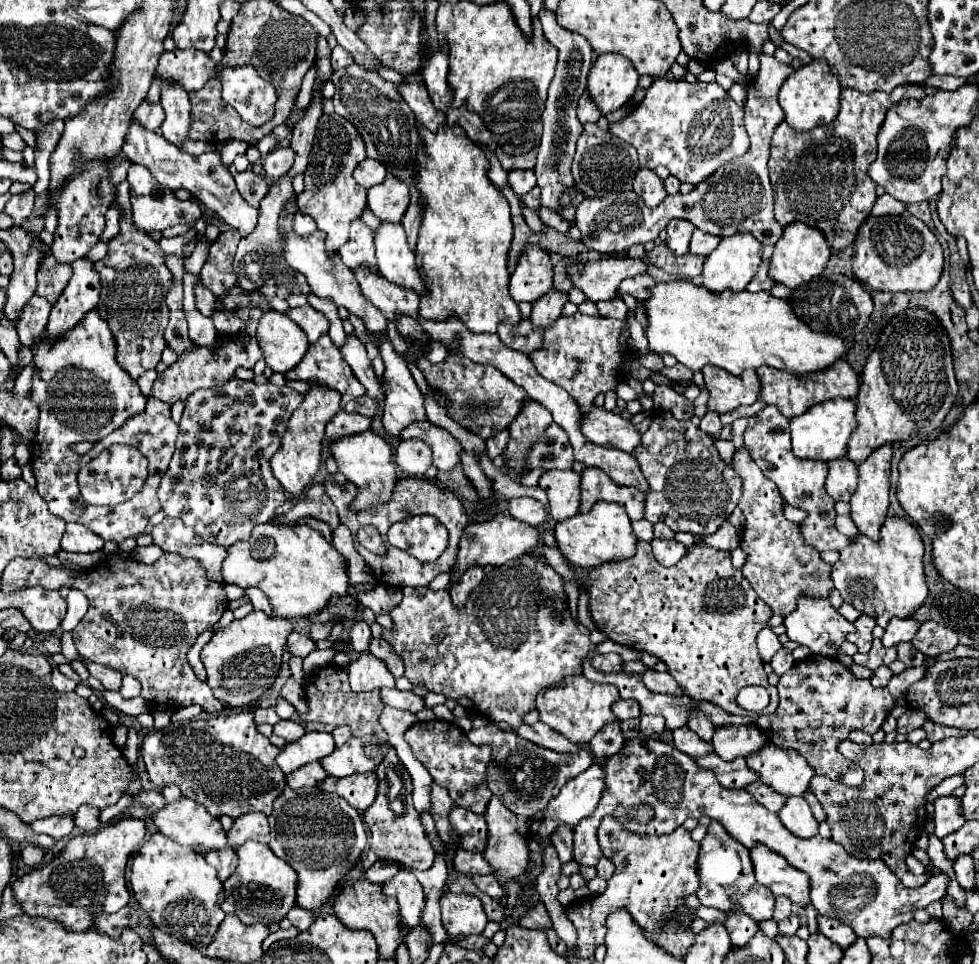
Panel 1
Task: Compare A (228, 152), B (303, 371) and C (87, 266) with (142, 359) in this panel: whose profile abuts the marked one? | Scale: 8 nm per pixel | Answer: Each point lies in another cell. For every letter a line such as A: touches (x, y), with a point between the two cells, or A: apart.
A: apart
B: apart
C: touches (101, 283)

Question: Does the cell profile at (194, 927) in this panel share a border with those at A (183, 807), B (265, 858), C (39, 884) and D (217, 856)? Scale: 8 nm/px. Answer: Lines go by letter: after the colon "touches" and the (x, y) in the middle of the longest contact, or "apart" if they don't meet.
A: touches (173, 840)
B: touches (222, 899)
C: touches (139, 845)
D: touches (209, 864)

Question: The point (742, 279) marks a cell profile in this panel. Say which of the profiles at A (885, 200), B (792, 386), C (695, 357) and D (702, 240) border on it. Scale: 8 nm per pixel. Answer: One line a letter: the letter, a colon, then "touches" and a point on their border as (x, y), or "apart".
A: apart
B: apart
C: touches (721, 291)
D: touches (714, 248)

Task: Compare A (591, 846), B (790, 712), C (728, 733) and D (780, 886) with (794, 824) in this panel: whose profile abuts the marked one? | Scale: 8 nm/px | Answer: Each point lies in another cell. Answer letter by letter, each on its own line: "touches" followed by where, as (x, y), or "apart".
A: touches (793, 833)
B: apart
C: apart
D: apart

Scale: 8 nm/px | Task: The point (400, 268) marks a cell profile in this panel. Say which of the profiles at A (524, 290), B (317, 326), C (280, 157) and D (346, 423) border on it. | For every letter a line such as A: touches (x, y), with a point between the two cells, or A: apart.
A: apart
B: apart
C: apart
D: apart

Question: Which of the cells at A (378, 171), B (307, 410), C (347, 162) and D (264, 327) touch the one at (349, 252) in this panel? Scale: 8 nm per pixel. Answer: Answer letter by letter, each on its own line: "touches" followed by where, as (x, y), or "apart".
A: apart
B: apart
C: touches (348, 233)
D: apart

